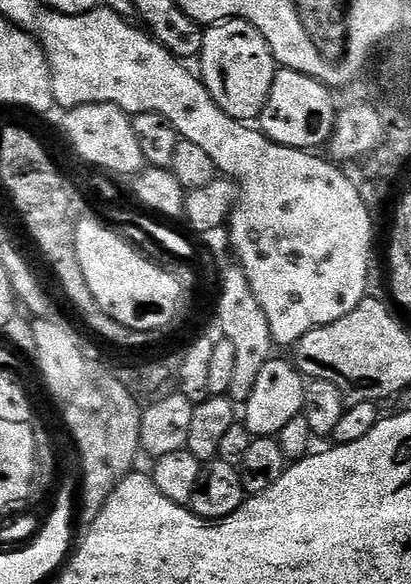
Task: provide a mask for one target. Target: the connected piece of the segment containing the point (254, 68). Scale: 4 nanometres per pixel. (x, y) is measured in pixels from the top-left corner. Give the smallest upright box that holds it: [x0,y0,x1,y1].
[201,19,276,121]

